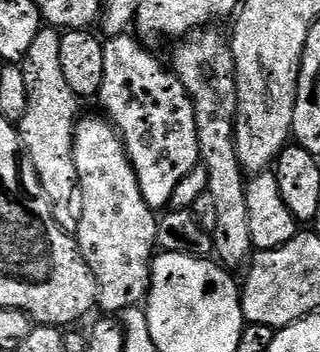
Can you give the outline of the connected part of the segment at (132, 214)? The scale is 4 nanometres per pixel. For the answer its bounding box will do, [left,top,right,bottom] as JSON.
[74,115,159,314]

